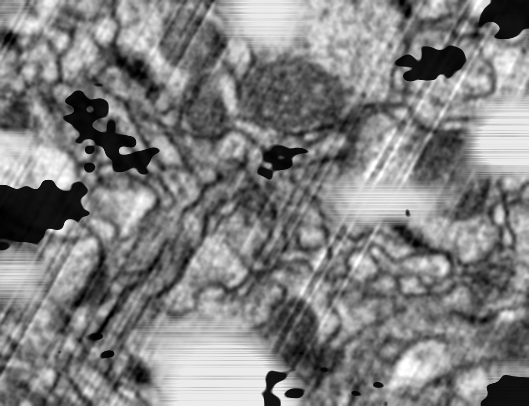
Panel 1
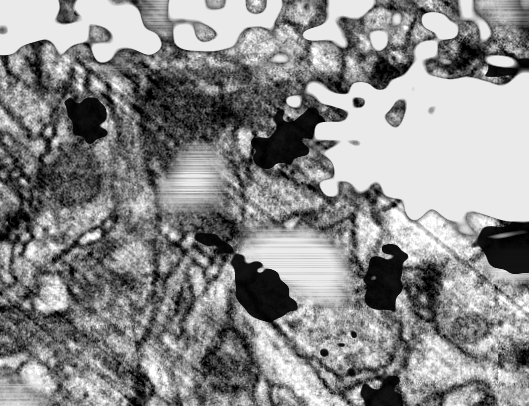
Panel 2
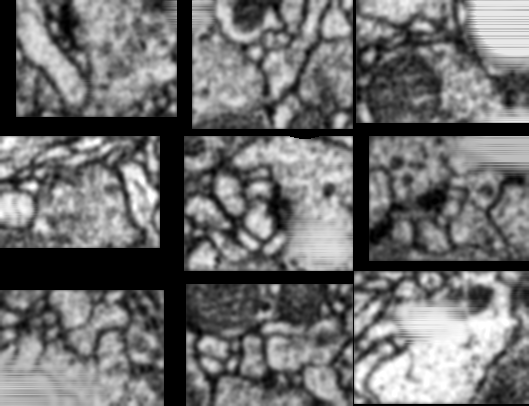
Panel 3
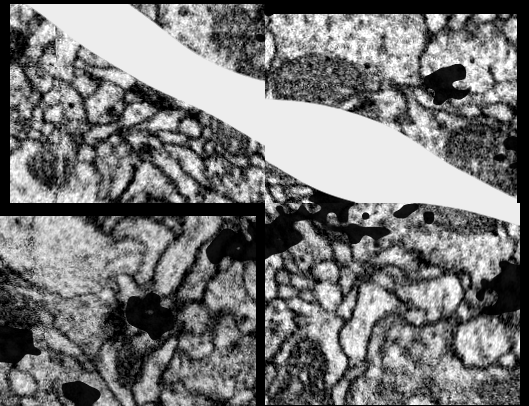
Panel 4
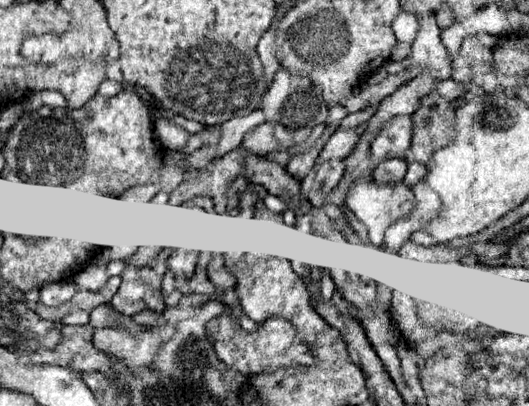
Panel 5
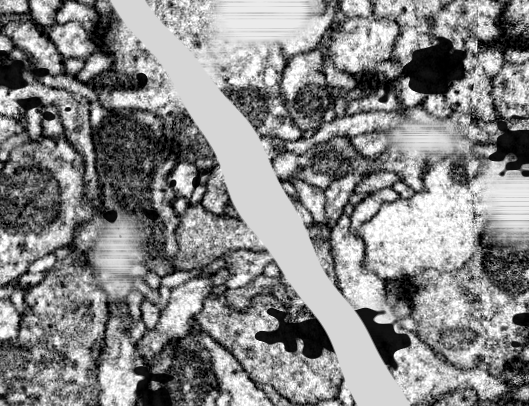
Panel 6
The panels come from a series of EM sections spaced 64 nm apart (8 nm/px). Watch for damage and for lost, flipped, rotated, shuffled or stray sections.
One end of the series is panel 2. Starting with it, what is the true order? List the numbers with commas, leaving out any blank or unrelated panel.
2, 6, 3, 4, 1, 5

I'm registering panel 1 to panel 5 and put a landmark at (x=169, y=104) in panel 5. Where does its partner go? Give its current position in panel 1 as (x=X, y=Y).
(x=337, y=118)

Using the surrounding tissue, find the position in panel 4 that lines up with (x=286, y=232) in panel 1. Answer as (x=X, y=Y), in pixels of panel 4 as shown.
(x=297, y=260)

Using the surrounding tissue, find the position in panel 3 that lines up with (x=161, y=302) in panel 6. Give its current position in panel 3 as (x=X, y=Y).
(x=6, y=347)

